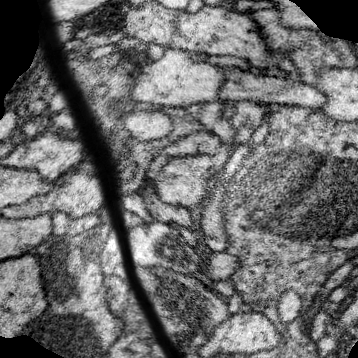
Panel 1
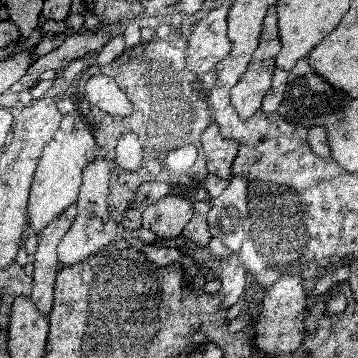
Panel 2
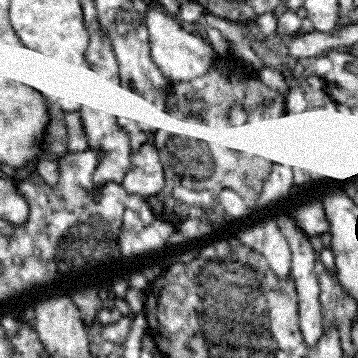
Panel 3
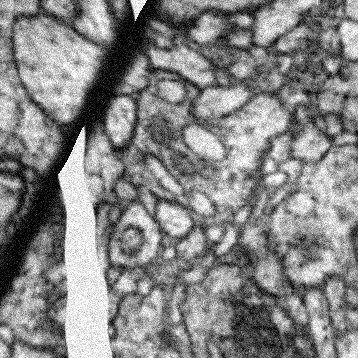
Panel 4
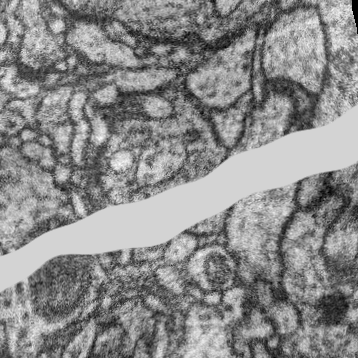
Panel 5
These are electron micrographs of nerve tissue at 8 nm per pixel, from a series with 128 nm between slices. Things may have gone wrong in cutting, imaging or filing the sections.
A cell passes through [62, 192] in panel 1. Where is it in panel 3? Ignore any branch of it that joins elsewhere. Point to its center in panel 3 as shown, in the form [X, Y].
[98, 116]

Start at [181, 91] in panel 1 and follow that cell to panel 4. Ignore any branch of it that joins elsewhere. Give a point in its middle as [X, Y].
[315, 223]

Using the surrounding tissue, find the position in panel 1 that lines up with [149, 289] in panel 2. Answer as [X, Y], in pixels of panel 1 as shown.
[275, 210]

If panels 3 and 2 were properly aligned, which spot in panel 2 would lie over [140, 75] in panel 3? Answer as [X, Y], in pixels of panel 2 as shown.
[225, 77]

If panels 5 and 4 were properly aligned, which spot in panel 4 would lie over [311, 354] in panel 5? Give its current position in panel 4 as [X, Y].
[1, 313]

